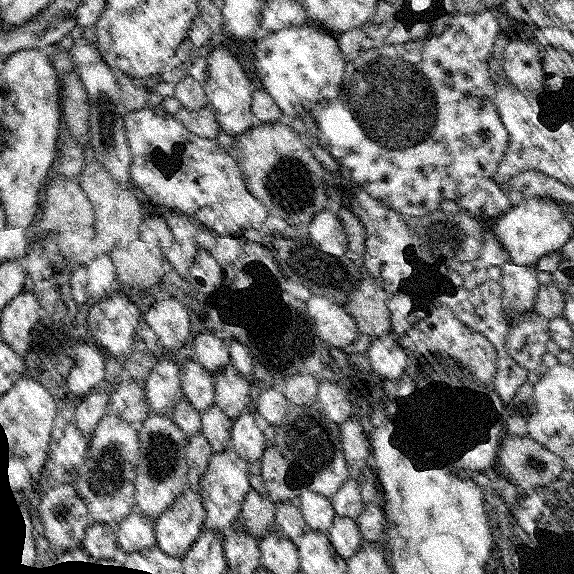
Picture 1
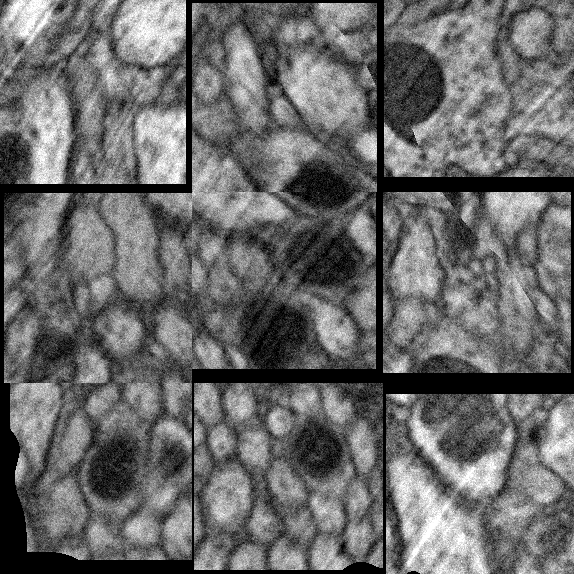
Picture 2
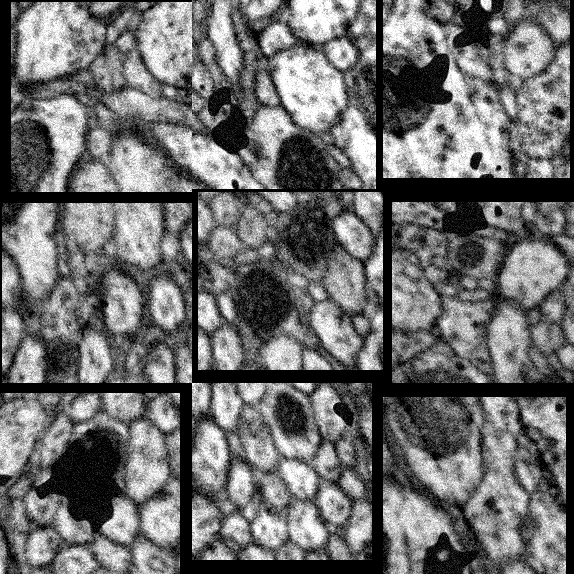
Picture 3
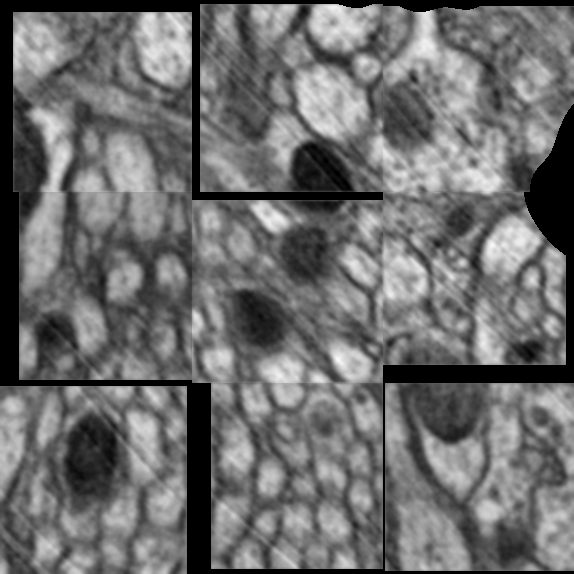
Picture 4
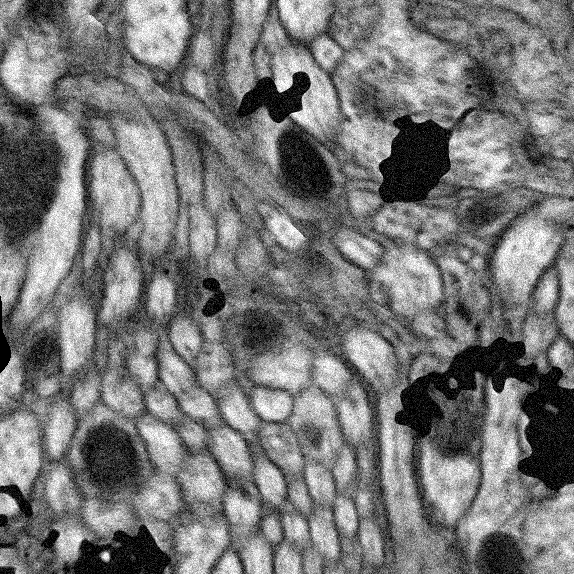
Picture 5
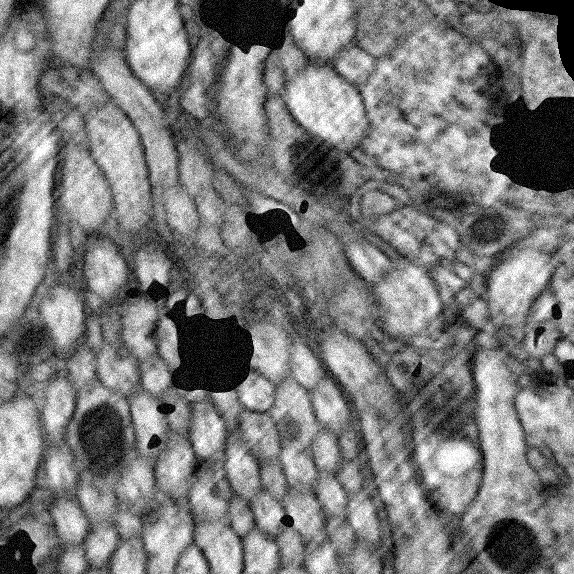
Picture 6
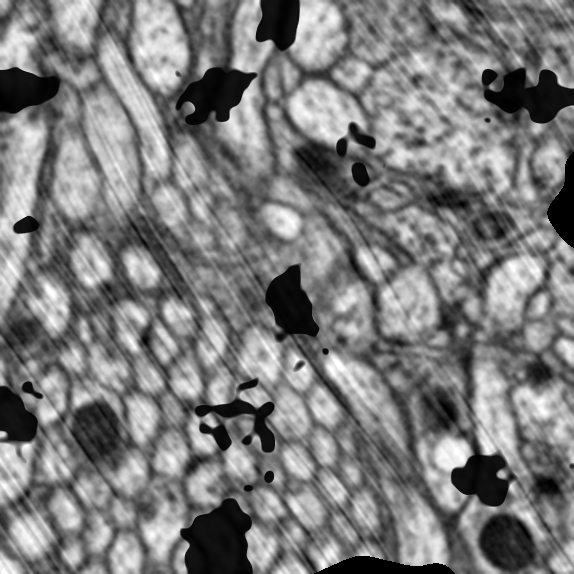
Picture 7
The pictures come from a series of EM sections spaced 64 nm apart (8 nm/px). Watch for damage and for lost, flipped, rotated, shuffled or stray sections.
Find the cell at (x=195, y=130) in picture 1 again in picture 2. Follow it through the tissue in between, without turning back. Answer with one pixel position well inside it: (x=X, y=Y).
(x=218, y=123)

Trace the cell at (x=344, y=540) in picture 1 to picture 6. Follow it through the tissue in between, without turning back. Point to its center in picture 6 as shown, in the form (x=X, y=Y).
(x=333, y=497)

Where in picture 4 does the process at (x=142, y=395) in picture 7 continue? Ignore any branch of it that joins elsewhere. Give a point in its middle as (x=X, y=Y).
(x=146, y=455)

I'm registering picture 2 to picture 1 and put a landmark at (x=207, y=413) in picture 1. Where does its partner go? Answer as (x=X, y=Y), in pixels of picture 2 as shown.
(x=214, y=431)

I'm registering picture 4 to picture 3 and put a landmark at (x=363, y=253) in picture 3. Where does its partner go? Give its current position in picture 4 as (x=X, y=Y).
(x=368, y=280)

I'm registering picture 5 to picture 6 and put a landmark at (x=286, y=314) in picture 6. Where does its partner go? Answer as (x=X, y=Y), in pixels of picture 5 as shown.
(x=301, y=324)

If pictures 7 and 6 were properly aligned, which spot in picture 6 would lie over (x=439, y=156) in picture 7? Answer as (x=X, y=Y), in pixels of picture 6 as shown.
(x=434, y=155)

